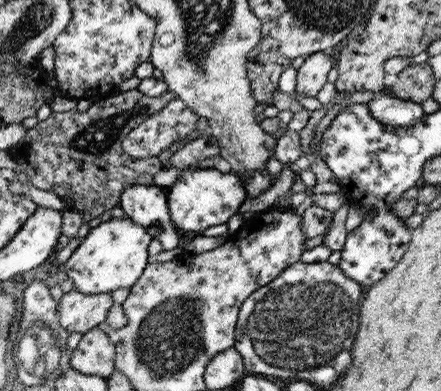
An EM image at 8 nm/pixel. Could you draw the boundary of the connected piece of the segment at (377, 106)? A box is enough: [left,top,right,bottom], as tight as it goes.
[366,95,424,128]

